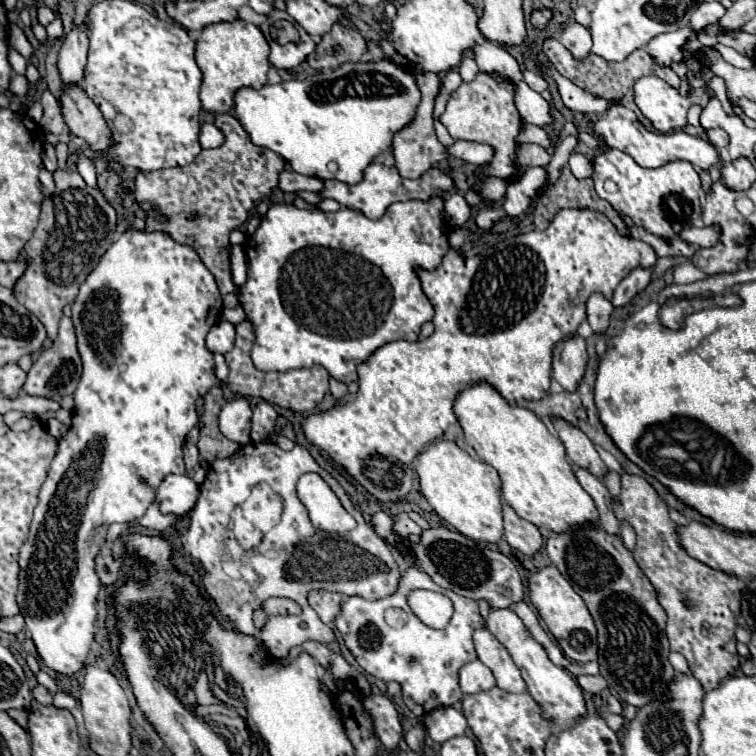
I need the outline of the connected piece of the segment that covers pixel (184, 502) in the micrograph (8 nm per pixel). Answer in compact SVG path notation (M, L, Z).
M170 474L162 480L156 492L156 500L160 502L162 512L174 512L178 516L186 516L186 512L194 508L198 494L200 494L198 484L192 478L188 478L186 474L182 476Z

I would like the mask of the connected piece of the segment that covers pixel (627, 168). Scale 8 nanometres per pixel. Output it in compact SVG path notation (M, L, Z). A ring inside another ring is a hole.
M606 150L594 158L594 184L596 194L610 202L612 208L620 216L632 218L636 226L646 228L650 234L660 236L664 240L680 236L684 228L690 228L702 214L700 208L700 176L694 170L692 164L686 164L682 160L670 162L660 168L642 168L638 166L632 156L620 152L620 150ZM606 180L612 180L616 184L616 192L608 192L604 188Z

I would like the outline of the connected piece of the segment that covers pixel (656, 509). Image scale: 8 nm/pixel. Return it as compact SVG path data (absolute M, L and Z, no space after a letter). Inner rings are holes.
M624 472L622 490L612 498L612 510L618 520L628 520L636 532L634 560L654 584L658 602L668 616L666 634L670 648L686 658L692 676L706 692L714 690L720 680L734 676L740 664L734 632L736 616L740 616L740 592L746 586L744 580L714 570L684 552L678 542L676 524L668 516L666 502L646 478Z

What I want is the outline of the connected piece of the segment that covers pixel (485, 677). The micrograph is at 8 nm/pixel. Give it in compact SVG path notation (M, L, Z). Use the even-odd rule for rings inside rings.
M474 660L460 668L460 688L464 694L476 694L482 690L490 690L494 686L496 682L494 682L492 670L480 660Z

